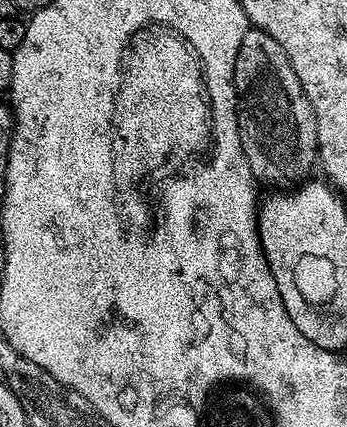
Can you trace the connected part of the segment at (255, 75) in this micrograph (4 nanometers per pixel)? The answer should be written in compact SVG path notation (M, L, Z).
M247 28L244 43L240 43L234 92L238 98L238 134L255 182L301 182L318 161L316 115L284 47L262 29Z

